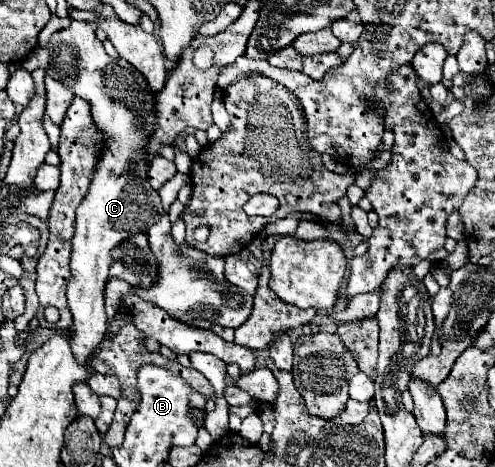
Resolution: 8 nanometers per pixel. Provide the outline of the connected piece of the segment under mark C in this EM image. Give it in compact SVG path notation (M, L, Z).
M72 21L70 27L56 31L50 37L50 43L44 49L34 49L24 61L22 65L28 67L28 71L34 71L36 67L42 67L50 77L58 79L60 83L66 83L66 87L70 87L74 91L74 95L86 99L92 107L92 117L94 123L98 125L98 129L104 133L104 137L108 139L108 147L104 149L98 169L92 177L90 183L90 191L86 195L86 199L80 203L78 211L76 211L76 233L72 237L72 255L70 255L70 281L68 281L68 307L72 313L72 327L70 327L70 347L74 353L74 359L78 363L86 363L94 349L100 345L100 341L104 339L104 333L108 329L108 317L104 311L104 287L108 283L108 269L112 267L112 255L110 251L114 247L118 247L122 241L126 241L128 237L136 235L136 233L148 233L148 229L160 221L162 217L162 203L158 193L150 187L148 179L146 179L146 171L148 171L148 163L146 163L146 143L152 135L154 129L154 119L156 119L156 111L154 111L154 93L148 91L146 87L146 79L142 79L142 75L124 59L116 59L106 55L102 41L98 41L96 37L96 27L94 23L88 21Z

